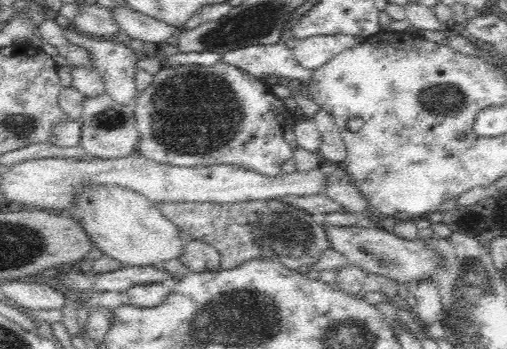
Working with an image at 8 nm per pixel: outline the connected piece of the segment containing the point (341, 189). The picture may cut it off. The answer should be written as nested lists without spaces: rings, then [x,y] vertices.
[[[323,163],[320,169],[327,174],[327,185],[324,187],[324,195],[336,204],[346,208],[350,214],[359,215],[368,211],[369,203],[363,199],[357,186],[349,177],[349,174],[337,165]]]

